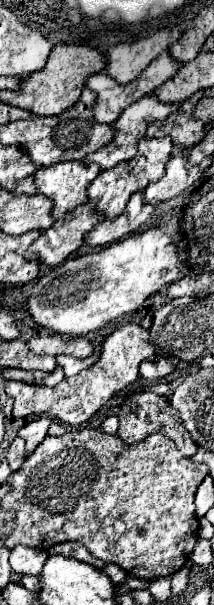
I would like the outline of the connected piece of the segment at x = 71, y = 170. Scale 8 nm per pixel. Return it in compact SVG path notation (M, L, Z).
M62 162L48 168L38 168L34 174L34 186L38 194L52 200L52 218L64 218L68 210L88 200L86 188L98 176L96 164L82 166L82 162Z

